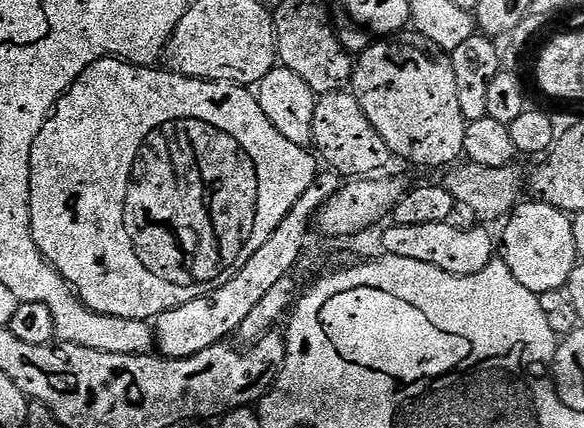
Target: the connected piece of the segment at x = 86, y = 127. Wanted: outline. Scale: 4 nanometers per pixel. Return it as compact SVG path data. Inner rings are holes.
M103 58L90 64L86 68L86 72L82 72L80 79L61 96L56 104L56 109L42 124L42 132L38 132L38 140L34 140L34 148L30 148L30 172L32 173L30 176L32 235L34 236L34 244L38 244L44 259L68 281L68 285L75 290L81 302L89 310L99 314L109 314L112 318L129 318L135 322L142 322L155 320L162 312L170 312L198 296L222 288L222 284L226 284L226 280L234 280L234 276L238 276L238 272L242 272L242 268L246 268L250 256L254 256L254 252L258 252L258 248L262 248L262 244L266 244L266 240L270 240L270 236L278 228L278 224L282 224L282 220L290 212L290 208L294 208L294 204L298 204L302 192L306 192L306 188L310 188L310 184L318 173L318 158L311 149L298 144L290 144L290 140L286 140L286 136L282 136L282 132L278 132L278 128L274 128L274 124L270 124L270 120L266 120L266 112L262 112L260 101L247 86L236 86L233 82L204 82L200 78L187 78L181 74L173 74L167 68L135 66L132 62L125 62L122 58Z

